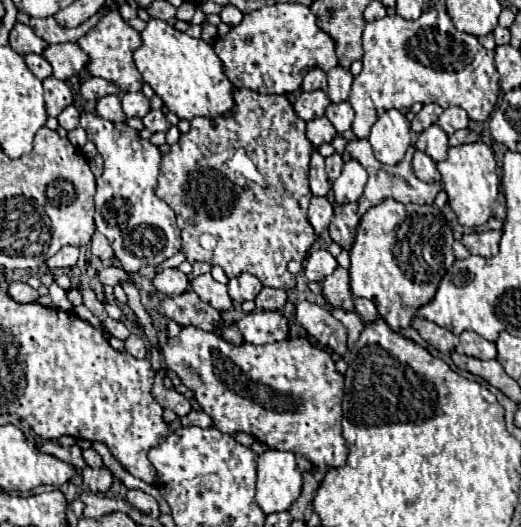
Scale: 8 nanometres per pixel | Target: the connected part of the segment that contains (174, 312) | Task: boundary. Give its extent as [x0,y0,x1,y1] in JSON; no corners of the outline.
[159,291,223,331]

